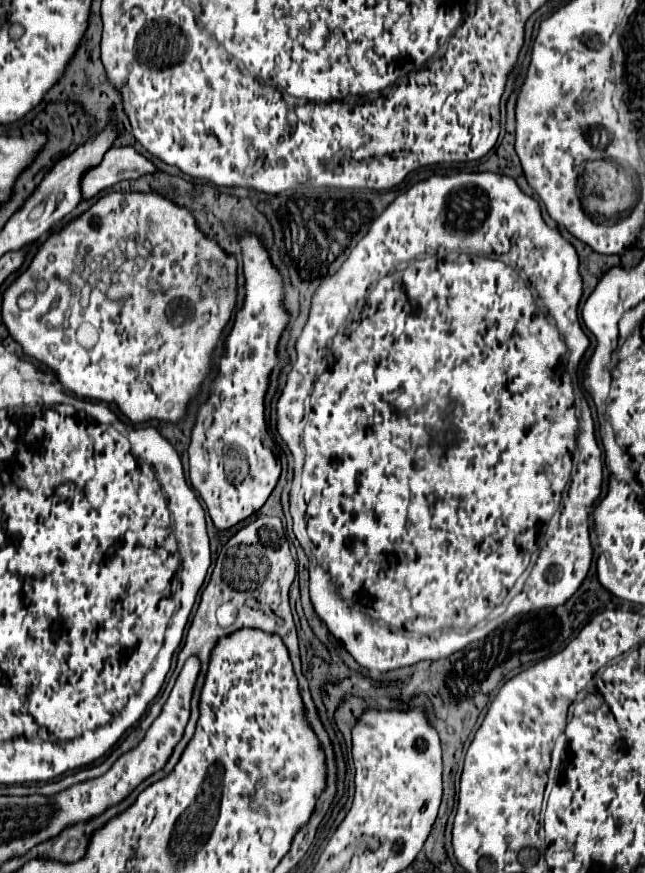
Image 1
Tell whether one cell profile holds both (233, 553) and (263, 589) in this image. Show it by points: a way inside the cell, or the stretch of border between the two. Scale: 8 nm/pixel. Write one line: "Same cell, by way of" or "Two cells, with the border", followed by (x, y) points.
Same cell, by way of (251, 571)

